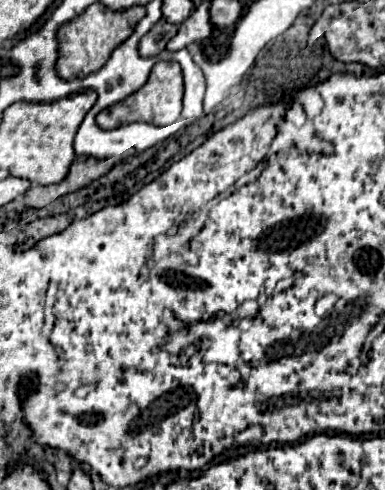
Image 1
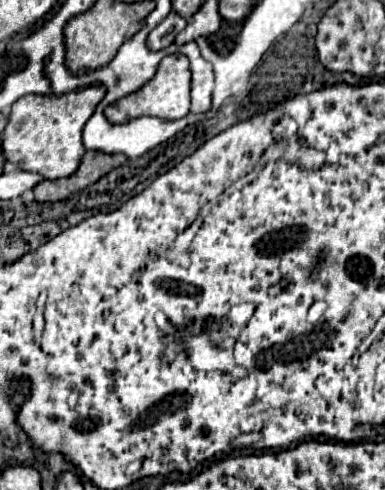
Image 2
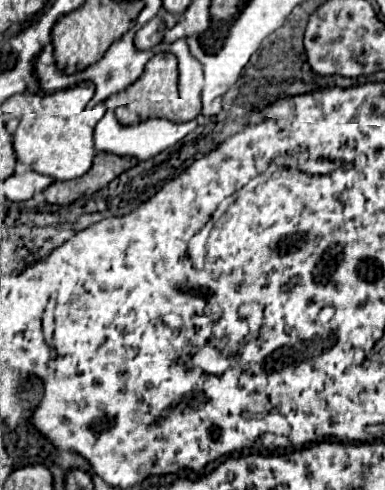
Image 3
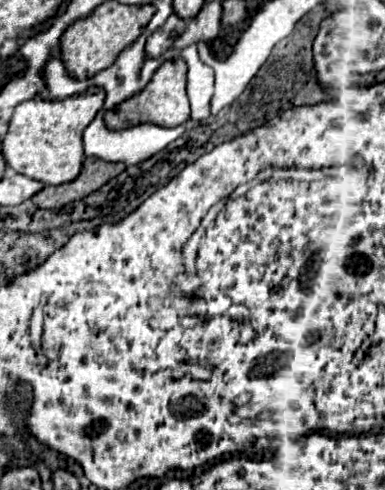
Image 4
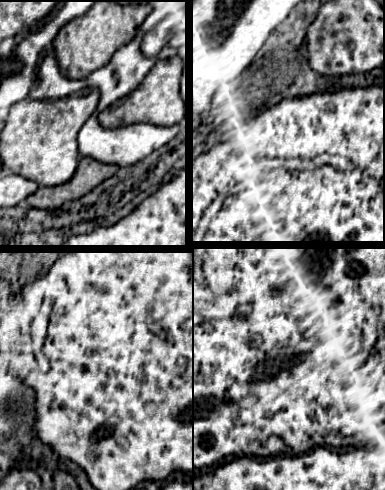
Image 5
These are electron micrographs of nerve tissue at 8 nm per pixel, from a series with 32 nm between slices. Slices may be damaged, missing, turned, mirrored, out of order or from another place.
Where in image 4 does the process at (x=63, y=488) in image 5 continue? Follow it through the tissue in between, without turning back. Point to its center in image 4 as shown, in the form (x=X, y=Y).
(x=66, y=486)

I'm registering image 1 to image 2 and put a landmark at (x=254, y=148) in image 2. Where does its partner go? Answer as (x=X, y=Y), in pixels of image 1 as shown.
(x=263, y=142)

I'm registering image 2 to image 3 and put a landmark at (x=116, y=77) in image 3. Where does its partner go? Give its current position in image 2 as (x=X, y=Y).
(x=127, y=78)

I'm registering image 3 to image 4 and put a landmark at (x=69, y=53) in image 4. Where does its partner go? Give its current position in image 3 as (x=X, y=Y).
(x=59, y=46)

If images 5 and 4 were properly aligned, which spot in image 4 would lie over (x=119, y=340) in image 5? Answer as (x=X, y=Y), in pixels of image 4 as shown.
(x=117, y=334)

